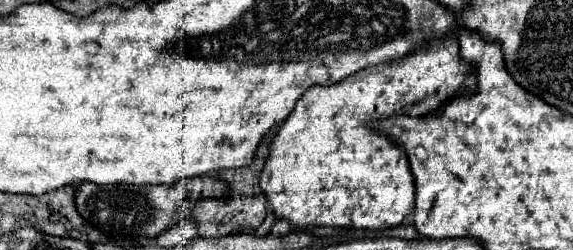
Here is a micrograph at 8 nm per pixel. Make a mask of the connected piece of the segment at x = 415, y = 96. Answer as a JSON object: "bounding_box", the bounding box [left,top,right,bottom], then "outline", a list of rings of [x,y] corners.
{"bounding_box":[261,36,475,230],"outline":[[[447,36],[433,42],[429,48],[417,50],[401,60],[377,64],[359,70],[345,80],[329,86],[311,86],[303,98],[295,104],[295,110],[279,126],[277,136],[271,140],[269,158],[261,172],[261,190],[279,220],[287,220],[295,230],[309,226],[331,226],[331,228],[369,228],[385,230],[399,226],[415,210],[415,186],[409,170],[407,156],[389,142],[383,134],[371,130],[371,118],[388,118],[396,113],[409,116],[429,114],[443,102],[453,98],[457,90],[471,90],[475,76],[469,64],[459,58],[457,42]]]}

